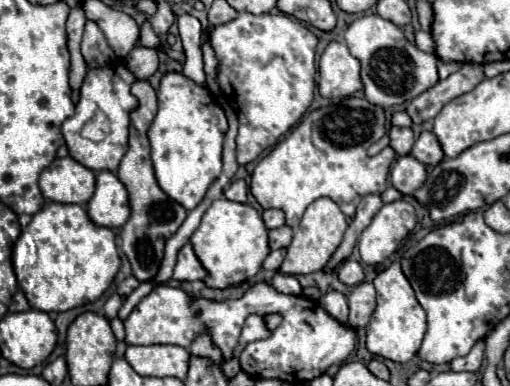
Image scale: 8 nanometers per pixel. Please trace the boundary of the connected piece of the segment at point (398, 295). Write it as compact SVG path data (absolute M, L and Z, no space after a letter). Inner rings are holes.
M394 261L390 267L382 269L376 279L374 287L378 293L378 307L372 313L372 319L368 323L368 337L366 337L366 347L370 353L380 355L384 359L390 359L394 363L406 363L410 361L422 343L422 337L426 333L426 313L416 301L414 289L404 277L400 263Z

